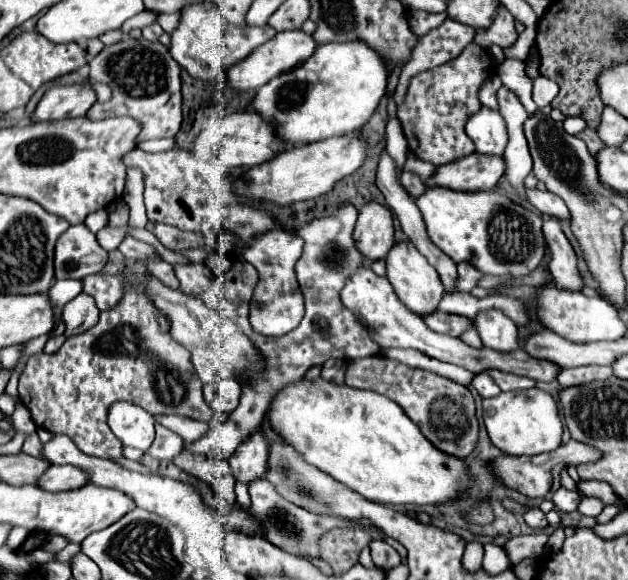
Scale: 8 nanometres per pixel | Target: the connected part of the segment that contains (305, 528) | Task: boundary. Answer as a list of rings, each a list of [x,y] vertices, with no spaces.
[[[259,478],[259,480],[255,480],[255,482],[249,482],[249,494],[251,494],[251,512],[253,512],[253,514],[261,520],[261,524],[265,526],[265,536],[267,536],[275,546],[287,550],[289,554],[299,554],[299,552],[301,552],[301,554],[319,556],[319,546],[317,546],[319,536],[321,536],[323,532],[329,532],[329,530],[335,528],[335,526],[341,526],[341,524],[337,524],[339,518],[333,518],[333,516],[317,516],[317,514],[311,514],[311,512],[307,512],[307,510],[303,510],[303,508],[299,508],[299,506],[287,502],[283,496],[277,494],[277,490],[273,488],[273,484],[267,482],[267,480],[261,480],[261,478]]]

